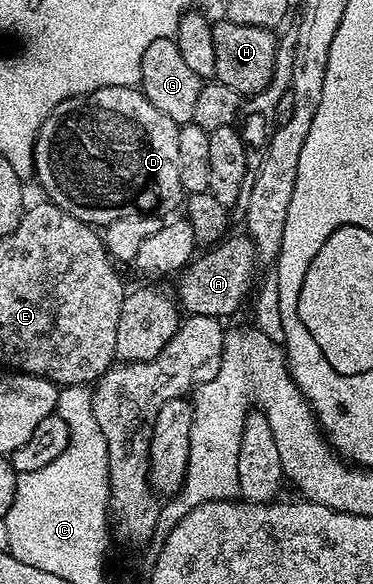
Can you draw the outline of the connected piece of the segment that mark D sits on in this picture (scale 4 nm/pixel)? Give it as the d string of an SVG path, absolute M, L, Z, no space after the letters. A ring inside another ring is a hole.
M107 86L94 92L88 92L86 96L70 96L68 100L55 106L55 110L51 110L51 114L45 119L37 135L37 141L33 147L33 170L35 180L41 183L42 190L49 195L46 196L48 203L59 206L67 214L79 218L84 224L94 226L104 226L115 222L115 218L127 218L131 214L139 214L140 212L166 214L165 212L173 212L176 208L178 211L187 196L183 182L179 178L179 125L171 118L167 118L167 114L163 114L163 110L155 110L155 106L151 106L145 93L137 86L131 88Z

